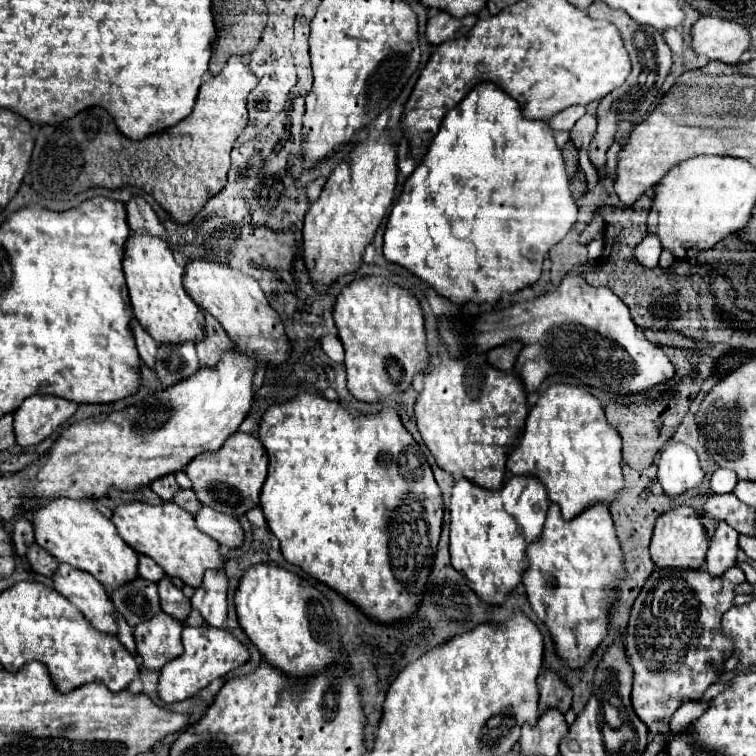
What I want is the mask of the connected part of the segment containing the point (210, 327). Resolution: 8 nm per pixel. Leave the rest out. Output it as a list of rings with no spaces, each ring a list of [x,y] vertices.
[[[205,311],[205,321],[207,321],[205,337],[195,343],[197,355],[199,355],[199,361],[203,367],[217,367],[223,351],[233,349],[233,341],[227,337],[221,323],[217,319],[213,319],[213,315],[209,315],[207,311]]]

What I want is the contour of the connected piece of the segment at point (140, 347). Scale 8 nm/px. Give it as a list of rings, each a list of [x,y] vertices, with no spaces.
[[[137,319],[131,321],[131,327],[133,327],[135,341],[137,341],[137,351],[143,359],[143,363],[153,371],[153,363],[155,363],[155,355],[157,355],[157,343],[153,341],[153,337],[143,327],[139,327]]]

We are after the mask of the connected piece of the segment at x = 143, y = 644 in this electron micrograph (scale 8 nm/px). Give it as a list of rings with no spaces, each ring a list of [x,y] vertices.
[[[159,613],[157,617],[133,627],[141,665],[159,671],[167,661],[179,657],[183,653],[181,631],[183,625],[167,613]]]

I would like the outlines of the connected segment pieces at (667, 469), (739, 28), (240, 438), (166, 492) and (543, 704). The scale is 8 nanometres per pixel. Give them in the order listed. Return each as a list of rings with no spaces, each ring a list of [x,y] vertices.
[[[667,441],[659,453],[657,481],[661,483],[667,497],[677,497],[703,481],[703,469],[697,453],[685,443]]]
[[[699,17],[691,27],[691,39],[695,55],[729,65],[735,65],[741,53],[749,49],[747,29],[735,21],[723,21],[719,17]]]
[[[237,431],[223,443],[219,451],[195,457],[187,465],[185,473],[191,479],[193,491],[203,505],[213,507],[215,511],[221,511],[225,515],[243,517],[249,509],[259,505],[259,493],[267,477],[265,447],[251,433]]]
[[[165,475],[163,479],[157,479],[157,481],[151,485],[151,489],[153,489],[163,501],[173,501],[175,493],[179,491],[179,485],[177,485],[177,481],[175,481],[173,475]]]
[[[543,671],[537,679],[539,687],[539,715],[557,709],[561,713],[567,713],[571,707],[571,689],[553,673],[553,671]]]

